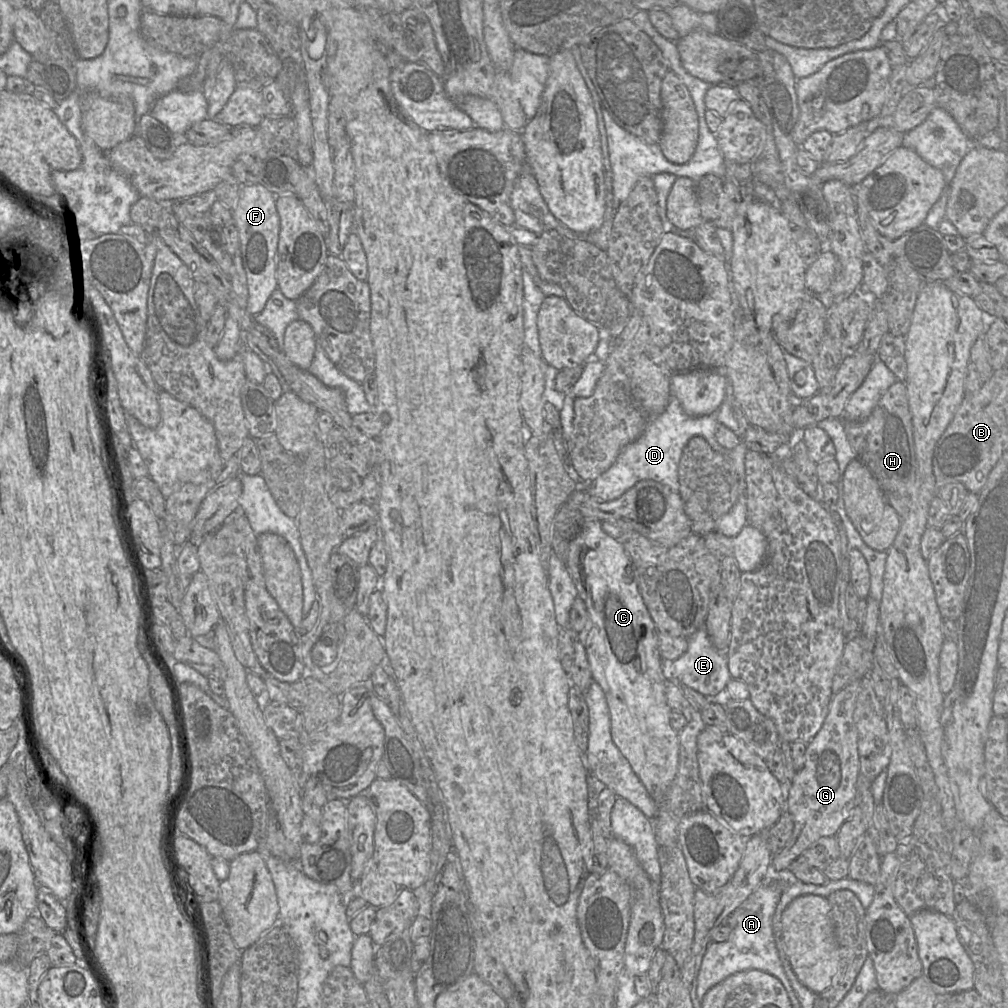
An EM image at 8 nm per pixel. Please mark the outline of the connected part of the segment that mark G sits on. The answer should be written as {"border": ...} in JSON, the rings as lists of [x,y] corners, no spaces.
{"border":[[[856,679],[832,696],[823,726],[807,744],[804,767],[786,787],[786,812],[794,821],[791,838],[772,858],[773,872],[785,871],[805,850],[822,837],[835,836],[856,807],[860,774],[858,735],[854,722],[856,699],[862,679]]]}

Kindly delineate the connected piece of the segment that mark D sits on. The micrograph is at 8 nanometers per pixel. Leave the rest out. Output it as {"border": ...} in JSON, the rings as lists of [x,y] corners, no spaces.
{"border":[[[672,396],[665,411],[653,418],[641,436],[628,444],[620,452],[613,465],[592,482],[590,495],[599,501],[612,501],[642,480],[654,480],[677,492],[680,487],[678,468],[683,450],[692,437],[701,436],[706,439],[713,450],[725,457],[738,476],[739,497],[732,508],[721,516],[716,524],[717,532],[727,537],[736,536],[748,523],[745,455],[749,449],[741,441],[733,449],[721,446],[715,438],[716,423],[716,412],[713,415],[691,416],[684,411],[678,399]]]}

